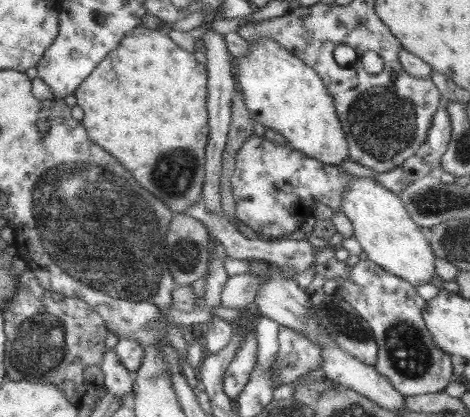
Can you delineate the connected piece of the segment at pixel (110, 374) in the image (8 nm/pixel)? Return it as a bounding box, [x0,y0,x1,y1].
[103,348,135,401]

